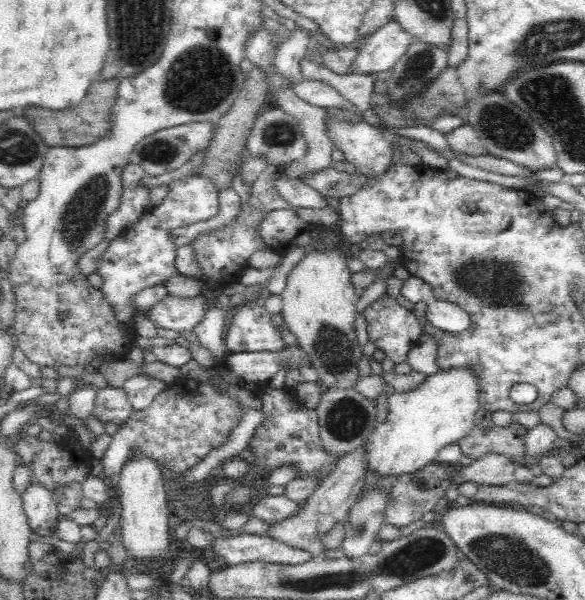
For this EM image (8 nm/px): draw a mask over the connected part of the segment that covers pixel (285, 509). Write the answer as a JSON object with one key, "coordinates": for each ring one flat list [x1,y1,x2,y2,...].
{"coordinates":[[267,494,255,501,249,509,252,517,262,519,266,523,279,522,290,516,295,516,301,508,302,502,292,501,284,495]]}

